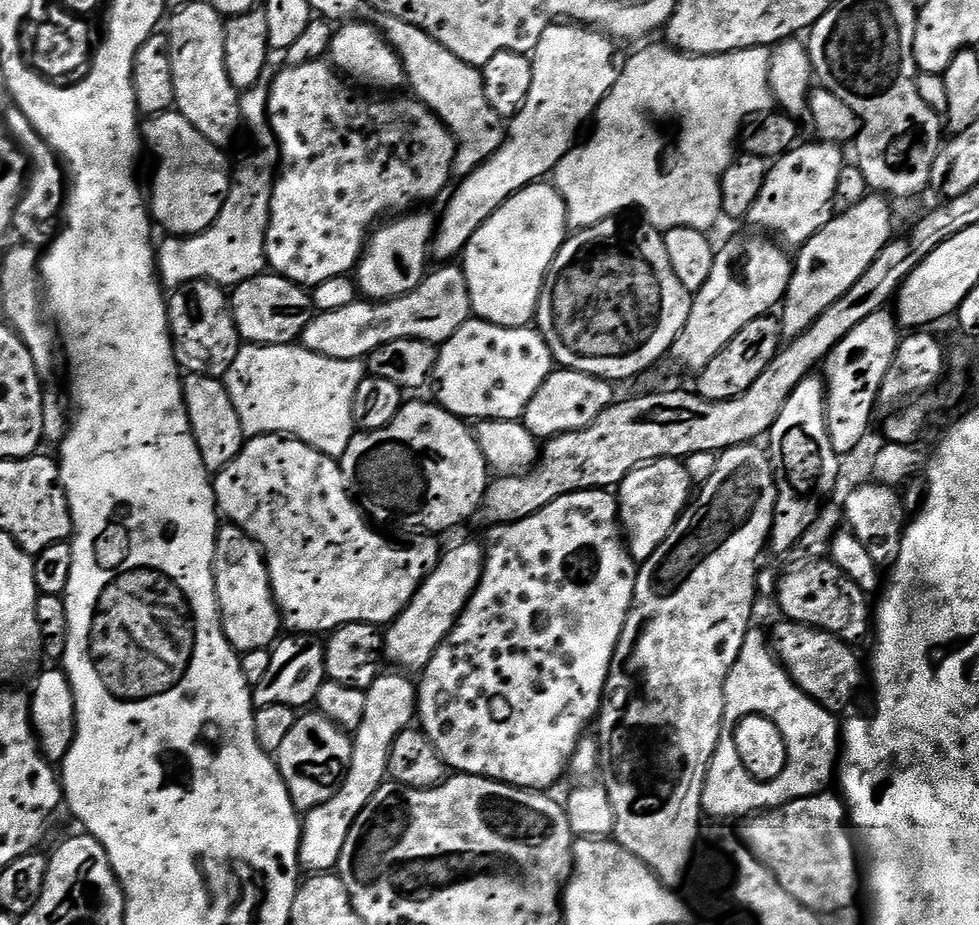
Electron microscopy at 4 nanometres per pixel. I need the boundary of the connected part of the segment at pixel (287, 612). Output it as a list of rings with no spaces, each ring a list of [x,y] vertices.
[[[291,436],[245,439],[238,458],[215,473],[214,487],[223,519],[242,529],[263,550],[283,627],[292,634],[331,634],[347,624],[391,624],[406,610],[442,555],[439,539],[432,534],[417,535],[412,548],[395,548],[379,536],[349,492],[339,463]]]

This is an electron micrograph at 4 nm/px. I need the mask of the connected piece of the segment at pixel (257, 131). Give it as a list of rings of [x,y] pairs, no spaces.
[[[269,61],[262,68],[261,77],[255,86],[247,89],[240,99],[241,119],[246,128],[250,128],[256,140],[256,164],[260,168],[259,174],[254,172],[251,176],[235,177],[230,194],[223,204],[222,212],[215,222],[200,235],[190,237],[167,237],[157,249],[157,271],[161,283],[170,290],[180,288],[191,281],[208,279],[223,288],[233,288],[250,277],[261,275],[267,269],[267,256],[265,254],[265,238],[268,233],[269,214],[272,210],[272,185],[275,181],[275,170],[279,165],[280,149],[276,136],[268,122],[269,90],[272,88],[273,79],[277,73],[273,61]]]

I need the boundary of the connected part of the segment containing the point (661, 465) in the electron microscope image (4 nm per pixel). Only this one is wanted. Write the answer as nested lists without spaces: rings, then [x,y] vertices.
[[[651,460],[650,463],[635,468],[618,485],[620,522],[626,533],[628,550],[637,562],[648,560],[650,554],[662,546],[690,503],[693,495],[692,480],[682,465],[680,460]]]

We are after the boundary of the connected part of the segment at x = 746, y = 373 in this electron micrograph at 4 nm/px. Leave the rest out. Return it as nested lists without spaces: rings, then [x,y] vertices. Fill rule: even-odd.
[[[772,314],[754,318],[754,322],[742,326],[742,330],[738,330],[738,334],[730,338],[730,342],[713,358],[710,366],[706,366],[698,373],[695,377],[696,385],[694,385],[696,395],[714,402],[722,402],[746,394],[746,390],[750,390],[750,386],[758,382],[762,370],[770,366],[770,362],[781,347],[779,319]]]

